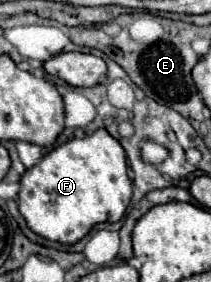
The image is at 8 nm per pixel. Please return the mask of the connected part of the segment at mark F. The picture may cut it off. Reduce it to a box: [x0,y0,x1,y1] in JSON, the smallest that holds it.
[19,130,131,244]

